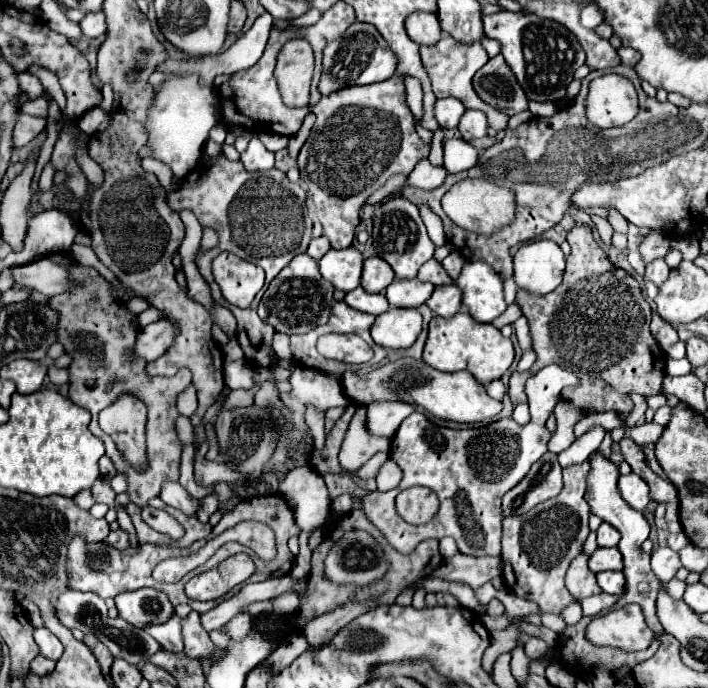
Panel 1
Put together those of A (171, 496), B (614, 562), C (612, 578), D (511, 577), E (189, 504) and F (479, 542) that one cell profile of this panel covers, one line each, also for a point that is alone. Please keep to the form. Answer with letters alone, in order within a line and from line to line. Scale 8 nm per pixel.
A E
B
C
D
F

